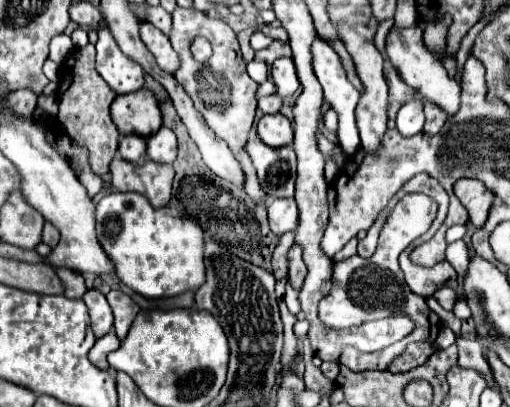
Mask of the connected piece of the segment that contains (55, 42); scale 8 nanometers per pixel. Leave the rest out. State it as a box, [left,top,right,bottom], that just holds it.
[50,33,72,63]

